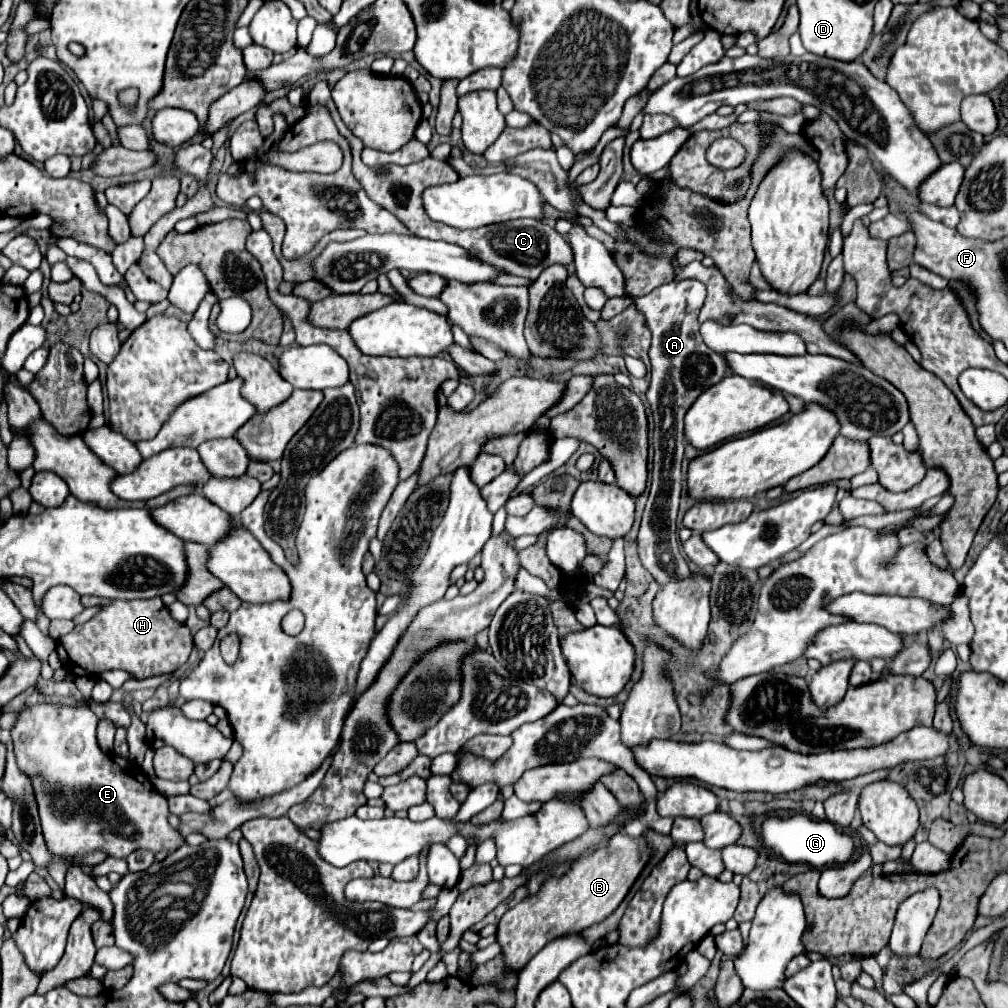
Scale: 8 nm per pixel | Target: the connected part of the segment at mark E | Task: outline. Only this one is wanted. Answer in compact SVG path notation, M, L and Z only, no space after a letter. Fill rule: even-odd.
M76 676L74 684L81 692L84 704L80 706L66 706L60 702L34 704L32 708L22 708L18 712L16 724L12 726L14 752L16 752L20 768L24 768L24 772L28 772L32 780L32 752L46 752L42 760L48 762L46 768L50 774L50 788L54 790L58 800L64 802L64 808L60 810L58 818L40 818L46 848L50 854L62 854L62 856L78 856L78 854L86 854L90 850L100 848L100 850L106 850L108 856L116 856L116 858L126 858L128 852L136 848L148 848L152 852L176 850L184 844L184 840L180 840L180 834L168 824L166 796L158 794L154 784L144 776L144 772L138 766L126 768L124 758L104 754L96 742L98 718L89 706L95 683L96 680L92 676Z

